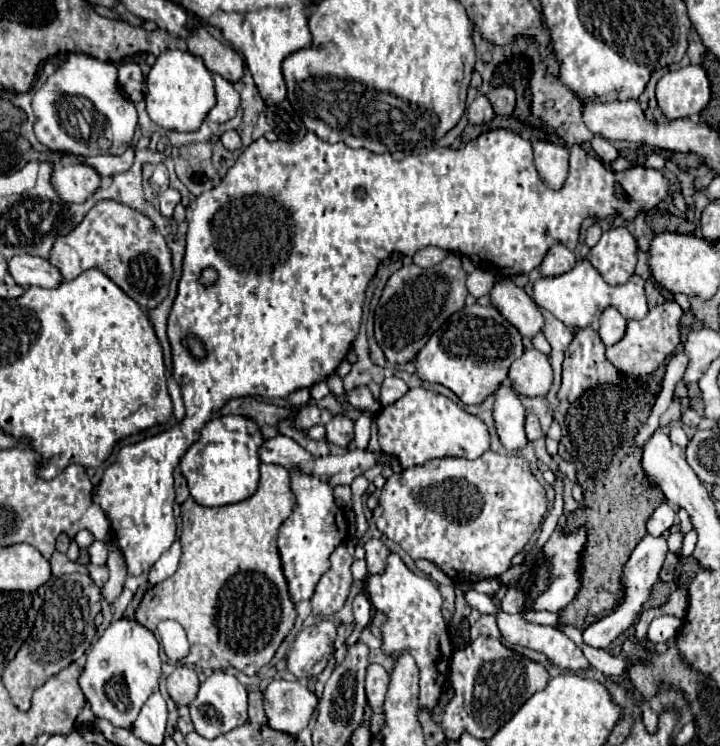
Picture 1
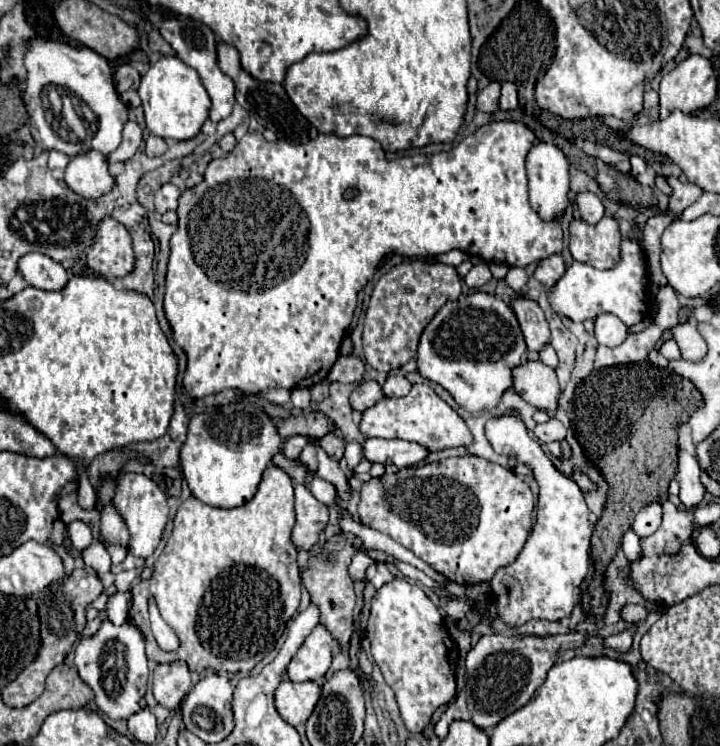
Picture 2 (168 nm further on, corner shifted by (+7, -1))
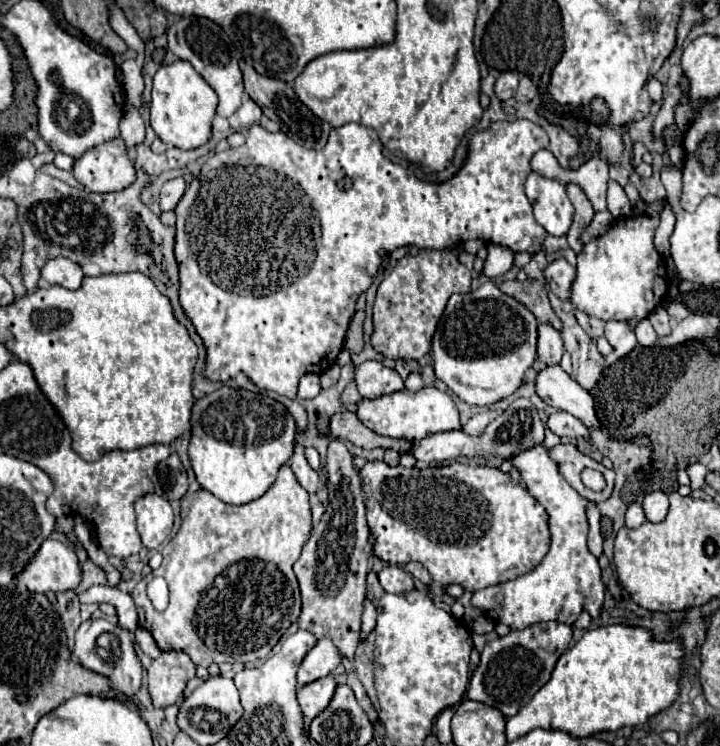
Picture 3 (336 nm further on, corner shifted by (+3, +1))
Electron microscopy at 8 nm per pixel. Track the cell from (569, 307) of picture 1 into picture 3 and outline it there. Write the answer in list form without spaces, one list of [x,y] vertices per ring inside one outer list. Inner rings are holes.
[[[639,215],[611,223],[611,229],[591,239],[577,255],[577,277],[571,285],[571,303],[597,319],[645,319],[665,297],[667,277],[661,255],[653,245],[659,219]],[[657,299],[657,303],[655,303]]]

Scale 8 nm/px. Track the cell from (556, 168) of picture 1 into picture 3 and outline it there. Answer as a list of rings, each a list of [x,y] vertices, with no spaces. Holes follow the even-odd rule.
[[[531,173],[525,183],[527,199],[533,205],[535,219],[549,235],[565,235],[573,221],[573,205],[565,193],[565,183]]]

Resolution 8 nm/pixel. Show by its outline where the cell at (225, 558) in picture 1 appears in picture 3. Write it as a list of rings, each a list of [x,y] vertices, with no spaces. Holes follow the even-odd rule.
[[[283,465],[279,469],[279,475],[275,479],[275,483],[265,491],[263,497],[251,501],[251,503],[245,503],[245,505],[227,505],[223,501],[219,501],[215,495],[211,495],[209,491],[205,489],[199,489],[195,493],[191,493],[191,497],[183,497],[181,499],[181,517],[183,517],[183,523],[181,523],[181,529],[179,533],[163,547],[161,555],[163,555],[163,563],[157,571],[151,571],[151,575],[143,577],[135,589],[133,589],[133,597],[135,597],[135,605],[137,605],[137,611],[139,611],[139,627],[149,631],[157,643],[157,647],[161,651],[183,651],[191,657],[191,661],[195,665],[201,665],[201,667],[209,667],[211,663],[249,663],[249,661],[257,661],[257,659],[263,659],[279,641],[279,637],[287,631],[287,627],[297,621],[299,613],[301,613],[301,595],[299,595],[299,585],[297,585],[297,577],[293,573],[293,563],[297,561],[297,557],[301,555],[301,549],[305,545],[305,541],[309,539],[309,533],[311,533],[311,507],[309,507],[309,495],[307,491],[299,485],[295,473],[291,471],[289,465]],[[155,575],[161,575],[167,585],[169,585],[169,607],[163,611],[163,613],[157,613],[145,593],[145,587],[147,583],[155,577]]]

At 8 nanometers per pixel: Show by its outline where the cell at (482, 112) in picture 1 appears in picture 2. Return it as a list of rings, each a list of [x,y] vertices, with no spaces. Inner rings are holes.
[[[493,81],[489,83],[479,95],[477,95],[477,111],[493,113],[499,109],[499,97],[501,97],[501,83]]]

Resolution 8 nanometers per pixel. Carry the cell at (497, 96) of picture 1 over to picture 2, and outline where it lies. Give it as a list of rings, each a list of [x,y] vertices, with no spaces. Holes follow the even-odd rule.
[[[503,83],[499,107],[501,109],[517,109],[517,87],[515,87],[515,83]]]

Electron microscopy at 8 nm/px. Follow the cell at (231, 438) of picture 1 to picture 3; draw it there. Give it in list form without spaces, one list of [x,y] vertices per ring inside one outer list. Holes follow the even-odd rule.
[[[221,387],[211,395],[205,395],[193,405],[191,413],[191,441],[189,459],[199,485],[213,493],[217,499],[229,505],[245,505],[259,499],[275,481],[277,471],[293,455],[295,445],[295,421],[291,413],[275,399],[263,393],[251,393],[243,389]]]

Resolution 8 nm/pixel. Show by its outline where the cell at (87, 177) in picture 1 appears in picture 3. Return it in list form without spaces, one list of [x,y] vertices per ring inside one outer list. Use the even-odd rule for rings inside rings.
[[[119,137],[119,139],[107,141],[107,143],[95,145],[83,157],[75,159],[73,177],[93,193],[113,193],[113,191],[121,191],[121,189],[129,187],[135,181],[135,169],[133,169],[133,161],[127,157],[123,139]]]

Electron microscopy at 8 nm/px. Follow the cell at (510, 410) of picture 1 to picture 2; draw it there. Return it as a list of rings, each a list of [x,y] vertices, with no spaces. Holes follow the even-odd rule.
[[[493,417],[487,421],[485,429],[493,449],[525,463],[533,471],[533,479],[539,483],[537,521],[533,525],[533,533],[529,535],[517,561],[499,569],[489,581],[497,615],[507,627],[519,627],[531,619],[561,621],[573,613],[573,607],[579,601],[579,585],[589,569],[587,559],[593,525],[587,519],[589,509],[585,497],[577,483],[561,473],[541,445],[527,435],[519,417]]]

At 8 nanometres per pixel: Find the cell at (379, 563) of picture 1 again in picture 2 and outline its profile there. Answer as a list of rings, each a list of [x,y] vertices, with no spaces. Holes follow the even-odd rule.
[[[373,563],[369,569],[367,569],[367,579],[375,585],[375,589],[383,587],[385,583],[393,581],[393,573],[385,567],[385,563]]]

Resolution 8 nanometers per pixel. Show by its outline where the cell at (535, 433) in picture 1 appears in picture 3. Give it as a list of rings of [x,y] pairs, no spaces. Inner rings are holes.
[[[565,411],[551,413],[547,419],[547,427],[559,437],[585,437],[585,439],[589,439],[585,425],[577,417],[573,417],[571,413],[565,413]]]

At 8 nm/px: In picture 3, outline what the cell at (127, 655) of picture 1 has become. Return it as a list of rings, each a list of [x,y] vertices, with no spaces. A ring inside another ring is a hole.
[[[89,619],[89,621],[81,623],[81,627],[77,629],[73,653],[85,669],[91,669],[91,671],[107,677],[111,683],[111,689],[115,691],[117,697],[127,699],[139,691],[143,667],[135,653],[135,631],[113,625],[107,619]],[[101,643],[107,643],[107,645],[101,645]]]

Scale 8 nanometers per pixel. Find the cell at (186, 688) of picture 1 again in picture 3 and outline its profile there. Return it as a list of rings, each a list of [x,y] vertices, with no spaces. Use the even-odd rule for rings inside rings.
[[[183,651],[161,653],[147,669],[149,693],[155,707],[169,707],[183,697],[189,679],[196,677],[196,665]]]

